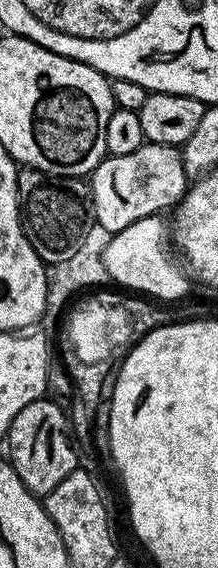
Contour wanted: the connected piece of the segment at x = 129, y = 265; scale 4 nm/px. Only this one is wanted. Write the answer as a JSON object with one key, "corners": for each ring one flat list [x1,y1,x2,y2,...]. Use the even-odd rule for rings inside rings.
{"corners":[[148,215,132,222,127,228,114,232,102,253,103,265,116,286,161,303,177,303,188,296,186,294,191,281,184,268,165,253,163,236,168,236,169,227,163,220,161,215]]}

